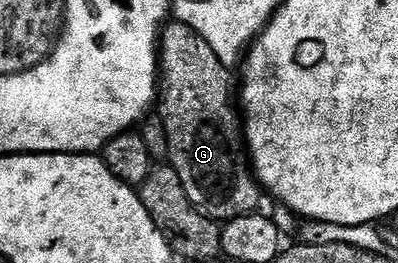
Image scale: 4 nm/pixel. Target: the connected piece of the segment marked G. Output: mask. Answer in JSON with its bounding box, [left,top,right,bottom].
[158,21,264,223]

